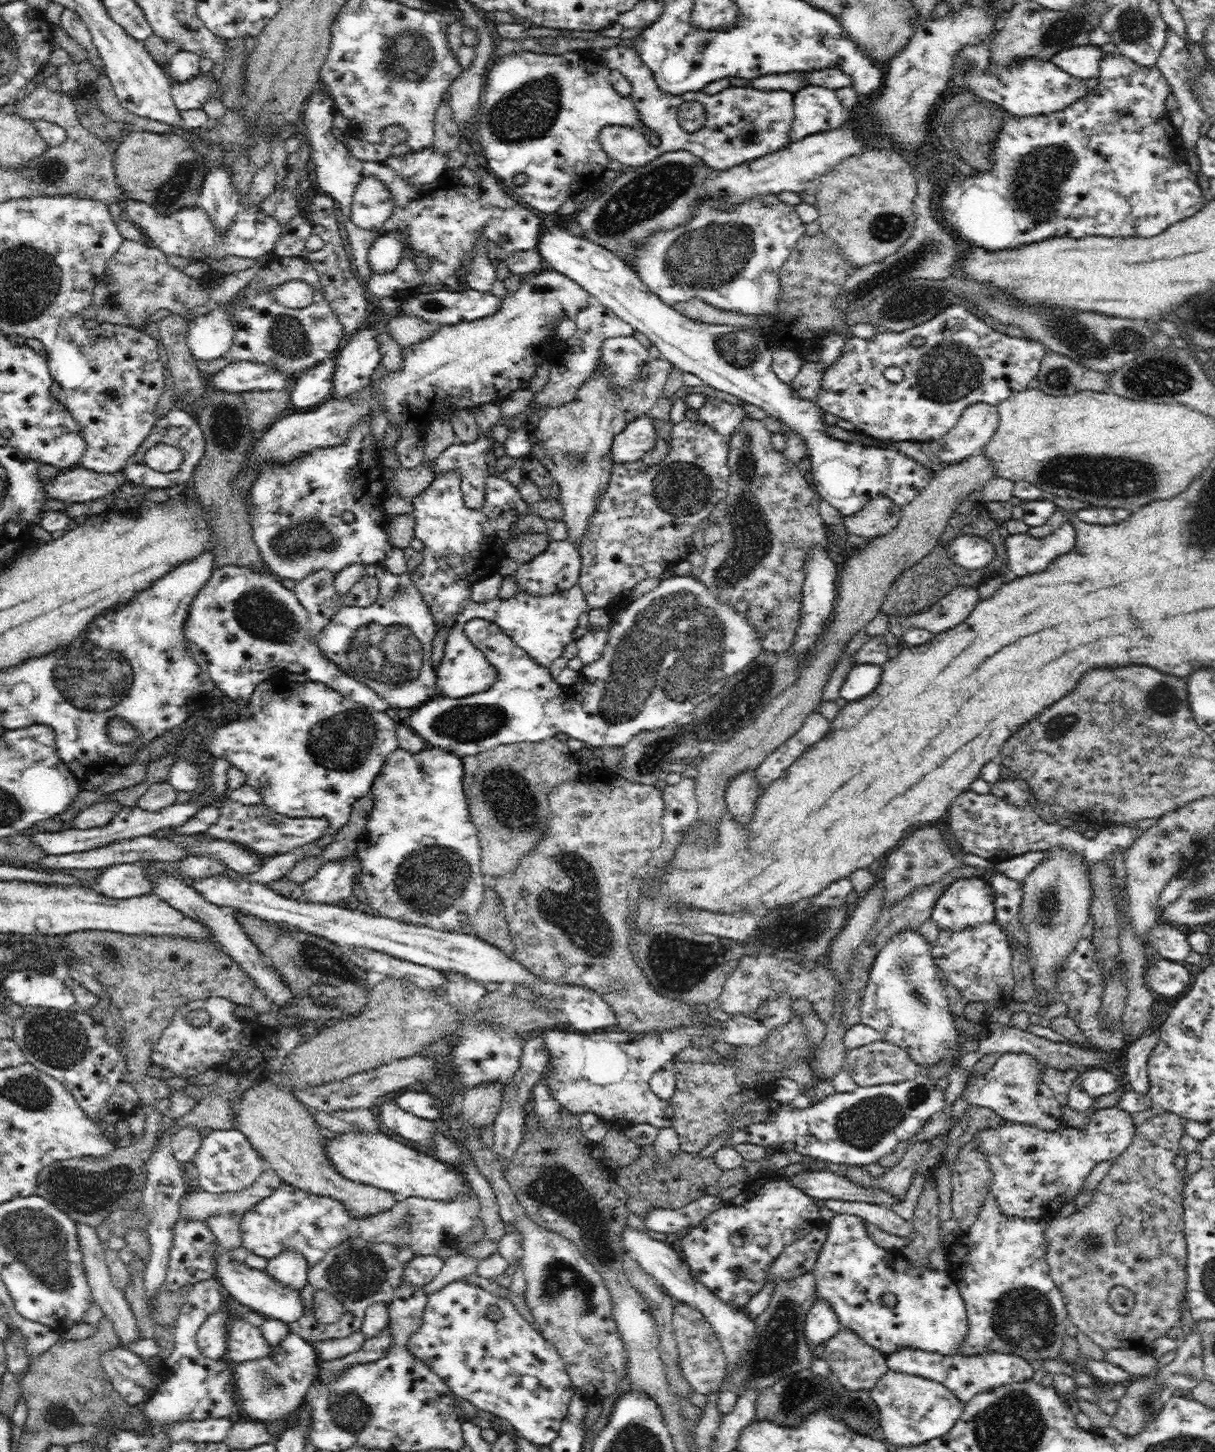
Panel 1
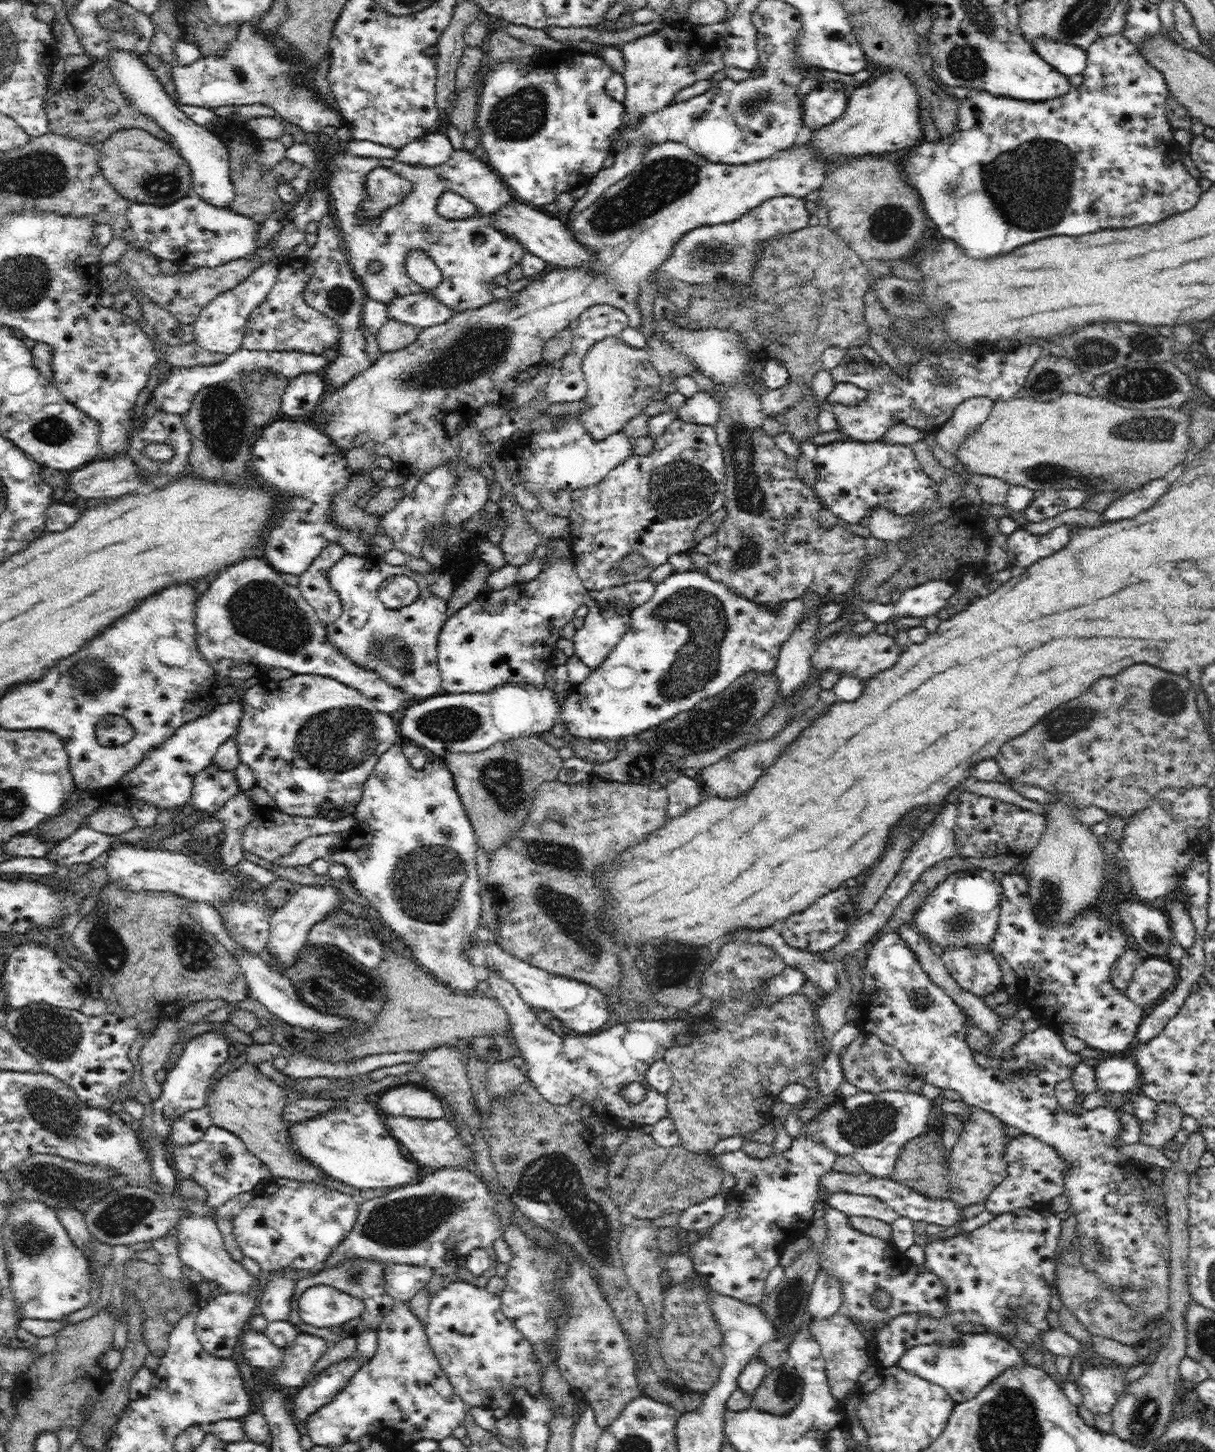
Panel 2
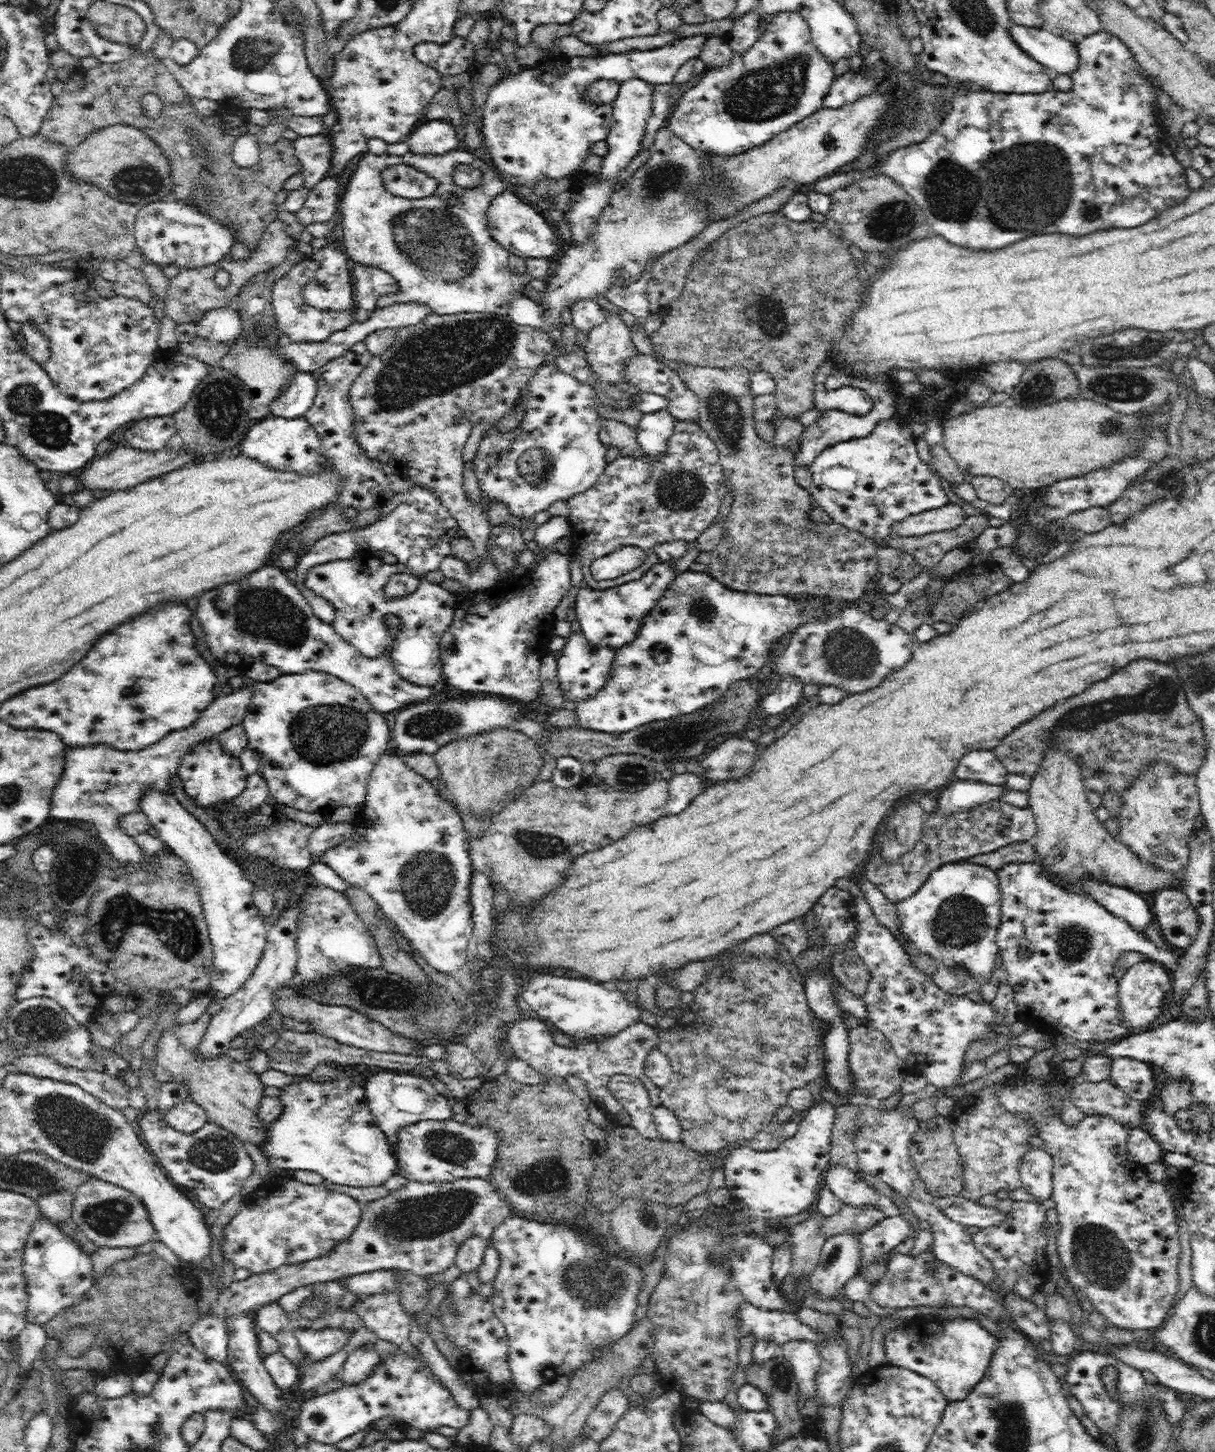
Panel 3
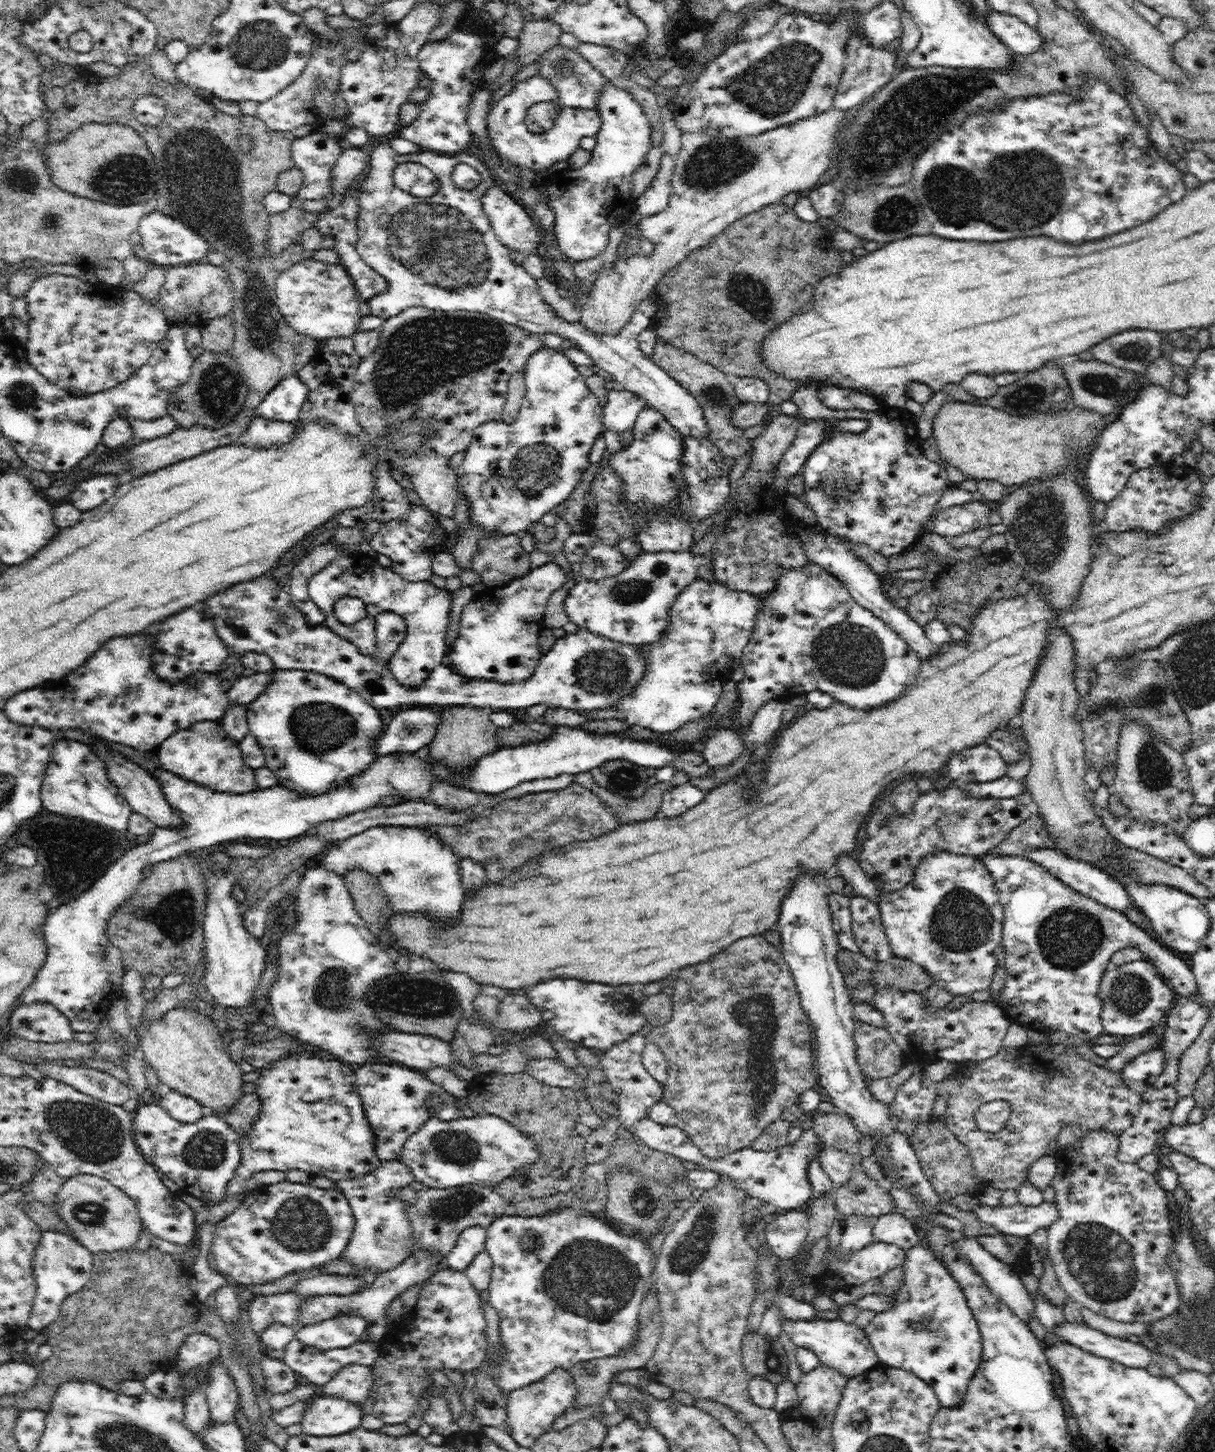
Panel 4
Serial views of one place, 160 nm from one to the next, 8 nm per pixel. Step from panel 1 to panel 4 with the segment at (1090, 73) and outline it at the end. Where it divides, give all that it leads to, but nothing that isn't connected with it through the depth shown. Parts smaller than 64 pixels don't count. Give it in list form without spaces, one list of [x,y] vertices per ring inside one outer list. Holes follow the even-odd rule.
[[[990,10],[986,15],[990,31],[1015,55],[1026,56],[1042,50],[1042,35],[1036,27],[1032,28],[1006,12]]]

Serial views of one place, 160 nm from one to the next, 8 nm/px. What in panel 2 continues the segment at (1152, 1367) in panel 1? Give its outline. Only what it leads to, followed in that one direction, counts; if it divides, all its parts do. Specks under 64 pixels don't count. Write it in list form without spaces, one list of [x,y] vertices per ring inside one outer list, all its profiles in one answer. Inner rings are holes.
[[[1092,1335],[1091,1345],[1093,1351],[1097,1352],[1104,1361],[1125,1369],[1145,1361],[1136,1353],[1134,1346],[1121,1344],[1116,1340]]]

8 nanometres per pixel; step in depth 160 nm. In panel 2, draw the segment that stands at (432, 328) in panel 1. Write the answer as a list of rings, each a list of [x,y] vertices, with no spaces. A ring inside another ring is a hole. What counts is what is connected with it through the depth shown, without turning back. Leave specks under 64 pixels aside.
[[[388,319],[378,330],[375,339],[383,353],[394,352],[412,344],[420,331],[415,326]]]

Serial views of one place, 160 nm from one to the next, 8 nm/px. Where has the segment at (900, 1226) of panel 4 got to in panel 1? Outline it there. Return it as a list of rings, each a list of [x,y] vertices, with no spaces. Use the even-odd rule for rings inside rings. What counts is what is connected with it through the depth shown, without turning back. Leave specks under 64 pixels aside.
[[[837,1214],[832,1220],[827,1224],[828,1236],[826,1236],[826,1242],[824,1246],[820,1249],[818,1258],[815,1262],[815,1267],[813,1268],[813,1275],[815,1276],[816,1290],[815,1298],[821,1298],[826,1302],[830,1302],[830,1306],[834,1309],[834,1312],[839,1318],[841,1326],[845,1326],[848,1330],[854,1331],[856,1334],[860,1335],[861,1338],[866,1341],[866,1344],[872,1346],[874,1349],[882,1351],[885,1356],[889,1356],[898,1352],[900,1349],[920,1349],[926,1352],[937,1352],[938,1354],[960,1354],[961,1345],[963,1341],[967,1338],[968,1334],[968,1319],[966,1312],[966,1305],[964,1304],[964,1299],[960,1295],[958,1290],[958,1285],[956,1281],[947,1273],[947,1271],[938,1271],[930,1266],[924,1266],[924,1268],[912,1268],[904,1257],[896,1258],[892,1254],[888,1254],[886,1258],[886,1249],[878,1246],[868,1232],[866,1232],[866,1227],[864,1227],[864,1221],[858,1216],[850,1214]],[[887,1292],[892,1292],[896,1295],[897,1302],[894,1306],[886,1306],[882,1303],[882,1296]]]

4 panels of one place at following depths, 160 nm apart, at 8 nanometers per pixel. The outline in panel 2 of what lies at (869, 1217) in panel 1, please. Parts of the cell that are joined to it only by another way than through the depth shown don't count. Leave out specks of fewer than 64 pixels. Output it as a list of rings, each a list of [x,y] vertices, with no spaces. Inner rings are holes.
[[[848,1192],[830,1193],[827,1205],[848,1216],[866,1215],[887,1223],[898,1218],[896,1212],[878,1198],[850,1194]]]

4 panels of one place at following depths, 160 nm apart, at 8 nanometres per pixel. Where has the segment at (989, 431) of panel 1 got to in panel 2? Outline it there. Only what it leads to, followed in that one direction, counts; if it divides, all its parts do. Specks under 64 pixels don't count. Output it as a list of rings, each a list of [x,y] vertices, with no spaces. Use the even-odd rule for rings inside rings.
[[[974,396],[959,404],[950,420],[935,432],[940,448],[956,455],[964,440],[988,418],[994,403],[986,396]]]

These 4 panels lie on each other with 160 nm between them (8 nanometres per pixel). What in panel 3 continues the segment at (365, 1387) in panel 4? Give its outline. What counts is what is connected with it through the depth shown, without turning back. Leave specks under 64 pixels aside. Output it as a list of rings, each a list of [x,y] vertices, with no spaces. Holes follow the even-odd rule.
[[[369,1343],[348,1355],[339,1373],[343,1385],[357,1385],[370,1376],[381,1360],[374,1347]]]

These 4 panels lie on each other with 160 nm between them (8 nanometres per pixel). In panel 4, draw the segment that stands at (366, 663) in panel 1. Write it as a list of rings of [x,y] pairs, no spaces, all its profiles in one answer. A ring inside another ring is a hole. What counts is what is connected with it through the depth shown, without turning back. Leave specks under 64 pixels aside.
[[[358,551],[350,555],[338,555],[326,568],[314,574],[308,584],[308,593],[320,611],[326,614],[326,626],[354,644],[363,656],[378,654],[382,614],[392,612],[402,616],[406,623],[406,636],[398,651],[390,658],[388,667],[396,681],[408,687],[408,690],[424,683],[429,674],[443,664],[442,660],[448,654],[446,630],[450,622],[451,593],[446,589],[435,588],[429,580],[404,580],[391,567],[384,567],[375,558]],[[348,596],[363,600],[367,616],[354,624],[346,625],[336,617],[334,604],[340,598]]]

